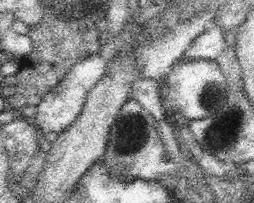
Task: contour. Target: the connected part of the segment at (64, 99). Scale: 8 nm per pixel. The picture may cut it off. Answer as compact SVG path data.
M100 51L98 54L92 54L90 57L76 62L68 70L66 76L59 80L58 84L53 86L37 104L37 113L32 121L38 127L40 133L55 132L60 134L75 121L75 118L82 112L88 92L106 74L108 64L109 61L104 60Z

